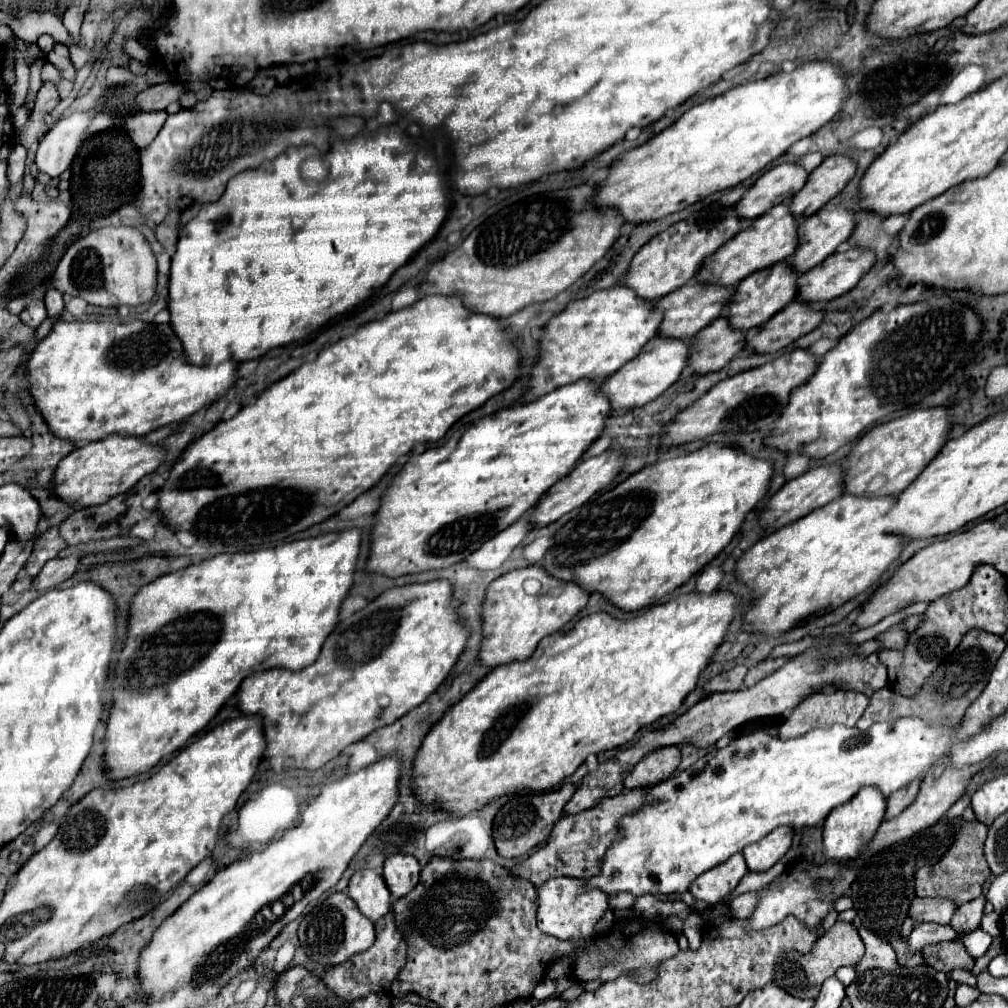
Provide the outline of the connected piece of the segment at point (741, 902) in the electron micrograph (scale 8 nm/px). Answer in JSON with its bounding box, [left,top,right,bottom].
[730,893,756,919]

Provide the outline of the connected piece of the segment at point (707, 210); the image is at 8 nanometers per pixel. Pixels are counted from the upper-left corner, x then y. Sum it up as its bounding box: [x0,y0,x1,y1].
[622,205,742,301]

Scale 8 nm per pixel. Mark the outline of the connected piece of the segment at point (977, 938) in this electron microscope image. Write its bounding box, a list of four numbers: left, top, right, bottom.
[960,927,992,959]

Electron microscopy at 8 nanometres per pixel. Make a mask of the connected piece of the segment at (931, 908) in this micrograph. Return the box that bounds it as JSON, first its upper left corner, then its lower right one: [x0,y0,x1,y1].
[908,897,956,925]

